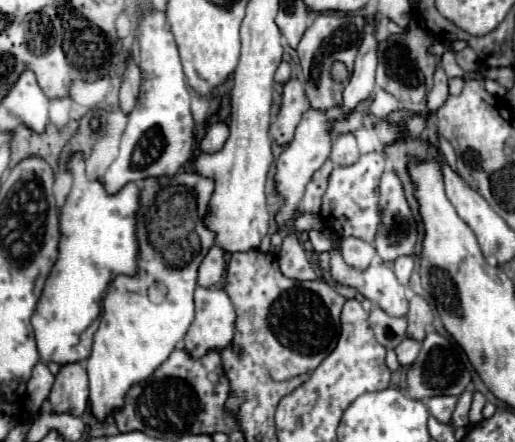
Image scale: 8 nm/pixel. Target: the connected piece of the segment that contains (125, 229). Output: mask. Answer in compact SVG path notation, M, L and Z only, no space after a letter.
M74 154L70 160L70 172L74 176L72 192L60 212L60 248L58 248L58 260L52 268L48 282L44 286L44 294L40 296L40 302L36 306L36 312L32 316L32 326L36 332L38 352L44 360L56 362L56 364L70 364L78 362L78 358L68 358L70 350L80 342L80 334L100 316L102 312L102 298L104 292L118 274L134 276L138 270L138 242L136 242L136 212L140 208L140 186L130 182L124 186L118 194L110 196L106 194L104 186L100 182L90 182L84 172L84 158L82 154Z

